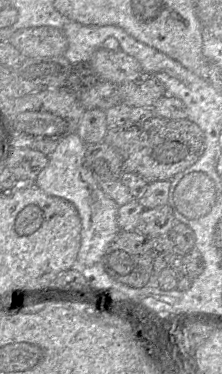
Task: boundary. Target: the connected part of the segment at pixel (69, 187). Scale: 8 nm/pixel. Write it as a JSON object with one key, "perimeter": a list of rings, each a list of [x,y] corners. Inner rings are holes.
{"perimeter":[[[77,133],[60,140],[34,181],[35,186],[44,193],[63,198],[75,206],[81,220],[81,242],[76,267],[81,268],[99,263],[120,231],[119,206],[101,190],[101,185],[85,167],[85,146]]]}

